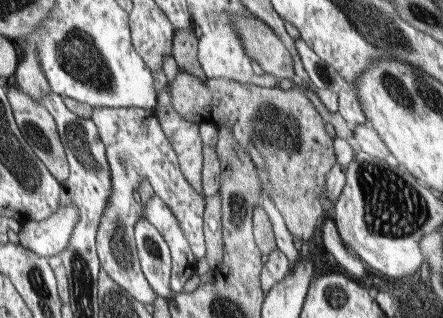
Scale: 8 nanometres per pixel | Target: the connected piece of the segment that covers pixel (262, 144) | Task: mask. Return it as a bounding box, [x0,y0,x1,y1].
[167,69,337,241]

